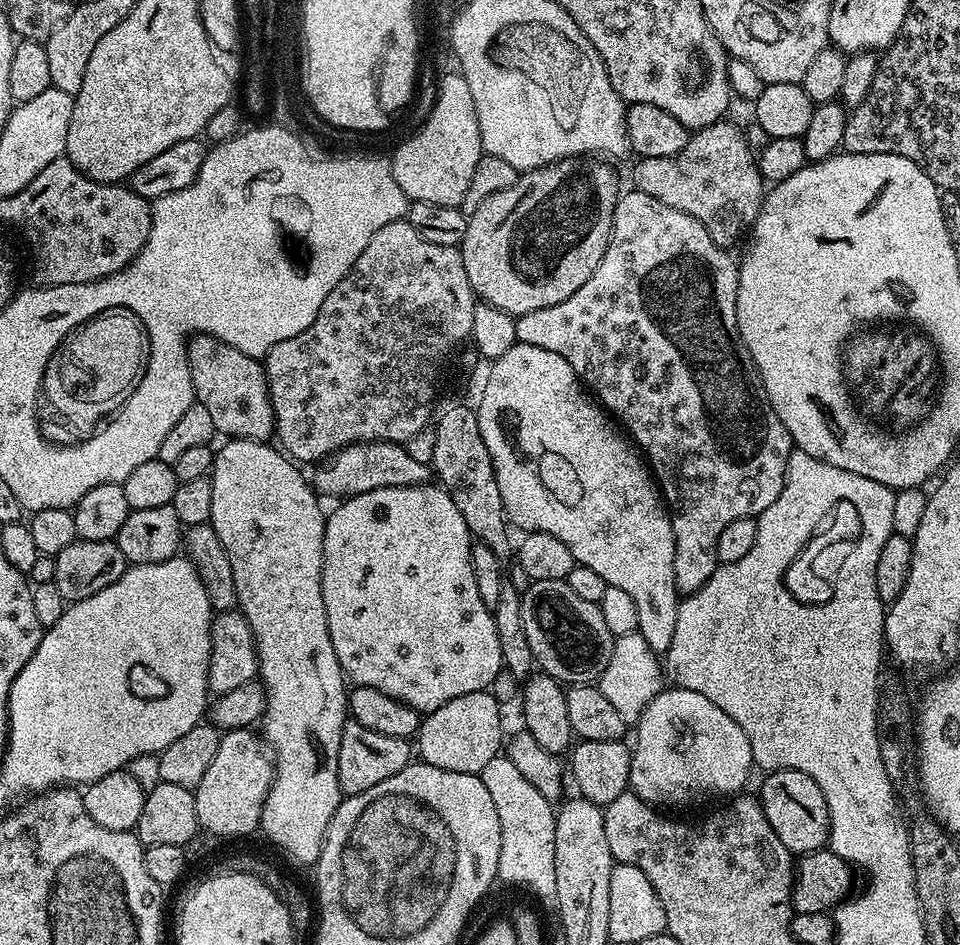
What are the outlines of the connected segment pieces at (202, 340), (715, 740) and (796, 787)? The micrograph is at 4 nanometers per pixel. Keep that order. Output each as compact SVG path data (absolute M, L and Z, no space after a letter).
M193 335L187 345L195 403L206 406L217 433L234 440L267 441L275 433L276 423L263 363L213 336Z
M668 686L661 690L646 706L639 720L635 721L636 744L632 748L632 765L628 783L631 791L642 797L647 804L664 806L660 804L684 804L695 796L724 796L732 798L745 791L744 783L748 775L754 772L752 751L742 726L718 710L710 698L705 698L694 690Z
M789 768L768 772L765 777L760 784L758 799L766 814L766 822L774 826L774 834L778 834L782 846L793 854L821 851L828 843L828 807L822 790L818 790L818 782Z

